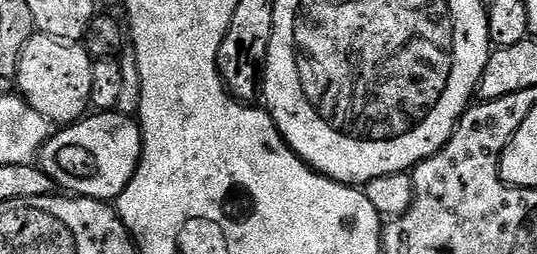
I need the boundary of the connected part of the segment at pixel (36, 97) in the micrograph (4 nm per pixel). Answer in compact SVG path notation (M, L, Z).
M35 31L32 39L24 43L24 55L20 55L16 89L47 121L65 127L83 120L91 108L93 66L94 61L85 44L61 41L47 33Z

